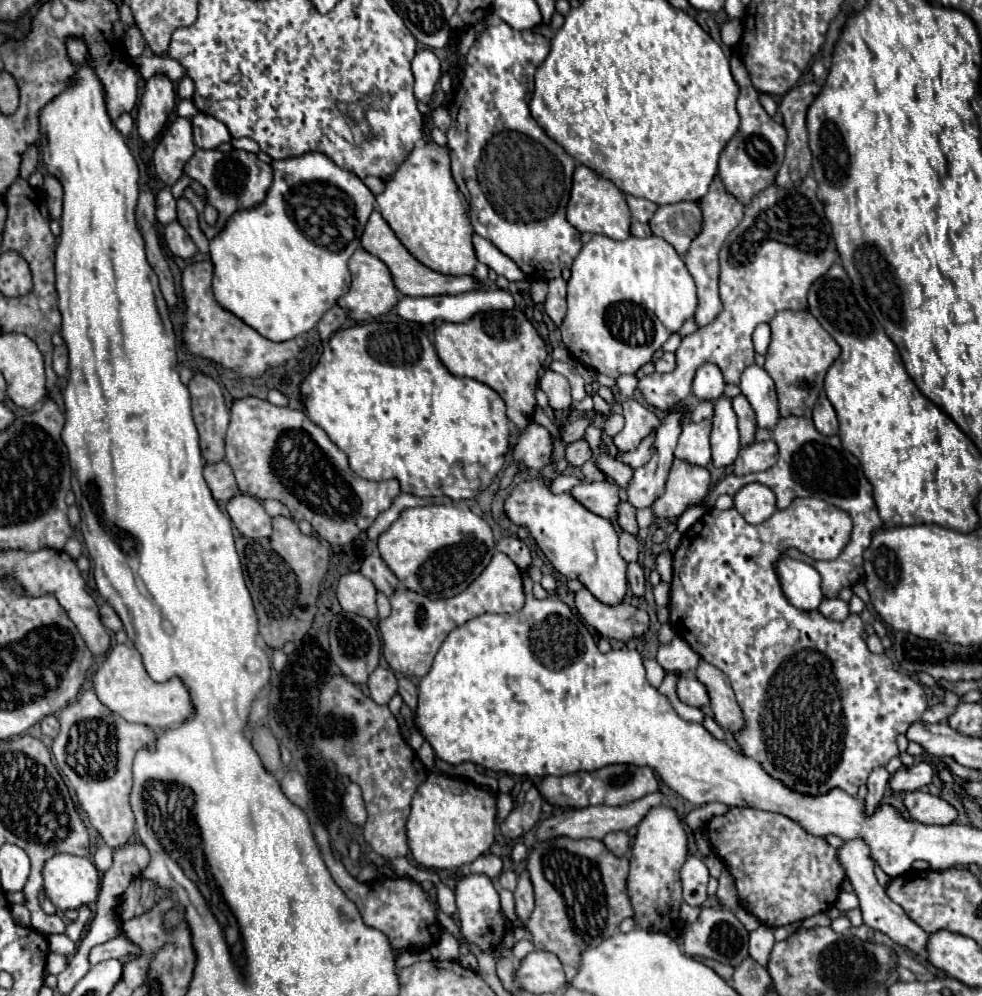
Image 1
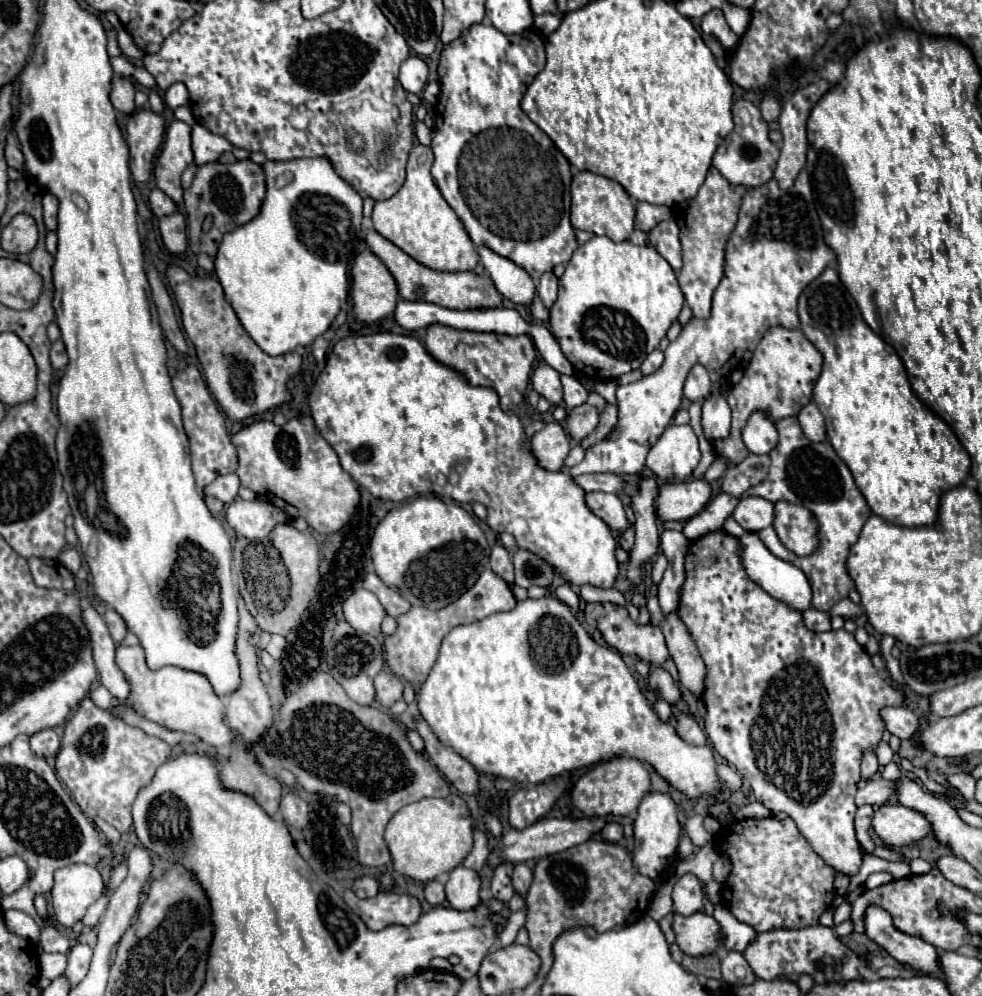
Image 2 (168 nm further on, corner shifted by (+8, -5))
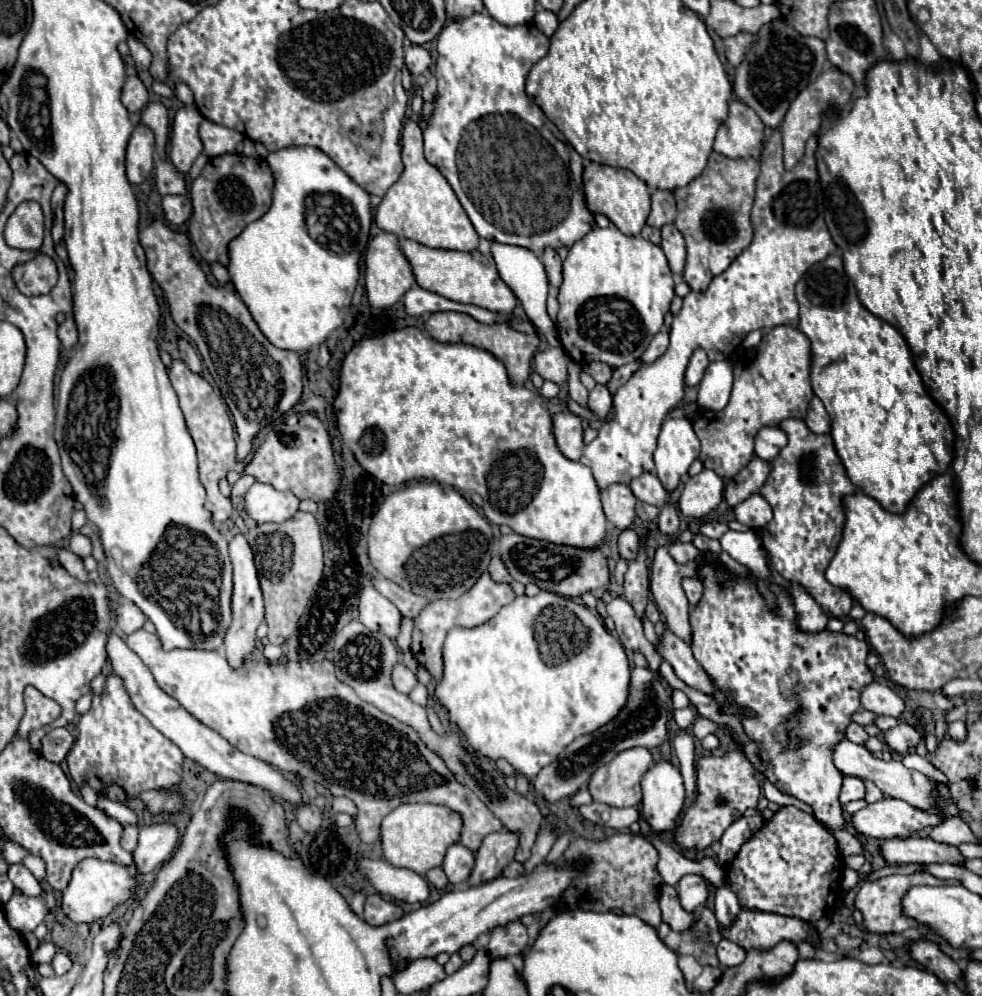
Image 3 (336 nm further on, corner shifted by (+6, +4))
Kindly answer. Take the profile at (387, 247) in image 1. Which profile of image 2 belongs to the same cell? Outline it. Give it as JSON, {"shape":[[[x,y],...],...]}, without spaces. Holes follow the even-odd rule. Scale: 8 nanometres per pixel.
{"shape":[[[376,230],[368,232],[364,238],[366,238],[368,248],[388,266],[388,270],[392,272],[392,276],[398,282],[398,290],[400,290],[402,298],[406,298],[406,300],[424,300],[424,302],[432,302],[432,304],[438,304],[444,308],[454,308],[454,310],[492,308],[492,306],[502,304],[502,296],[494,288],[494,282],[492,282],[492,278],[488,278],[488,274],[478,276],[476,272],[470,272],[470,270],[468,272],[438,272],[438,270],[426,268],[424,264],[416,262],[412,256],[402,252],[390,240],[382,238]]]}

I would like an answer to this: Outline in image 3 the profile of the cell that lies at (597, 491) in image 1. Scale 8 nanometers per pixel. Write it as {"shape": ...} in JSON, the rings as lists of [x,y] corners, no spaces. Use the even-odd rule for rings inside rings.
{"shape":[[[614,483],[606,489],[602,489],[600,497],[602,497],[604,513],[606,513],[606,517],[610,517],[608,521],[612,525],[616,525],[618,529],[628,529],[636,517],[636,513],[634,513],[636,497],[630,493],[630,489],[626,485]]]}

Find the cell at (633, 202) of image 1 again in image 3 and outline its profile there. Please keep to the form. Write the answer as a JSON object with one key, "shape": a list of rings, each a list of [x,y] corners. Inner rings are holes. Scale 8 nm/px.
{"shape":[[[654,191],[650,199],[652,199],[652,209],[646,223],[656,229],[660,229],[666,223],[672,223],[676,217],[676,201],[672,191]]]}

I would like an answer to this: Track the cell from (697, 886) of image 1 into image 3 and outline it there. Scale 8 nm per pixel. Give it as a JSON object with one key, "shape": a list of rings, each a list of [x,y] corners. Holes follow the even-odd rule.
{"shape":[[[684,875],[678,885],[678,897],[680,897],[680,903],[686,911],[696,911],[700,909],[704,903],[706,903],[706,897],[708,897],[708,885],[706,881],[700,877],[700,875]]]}

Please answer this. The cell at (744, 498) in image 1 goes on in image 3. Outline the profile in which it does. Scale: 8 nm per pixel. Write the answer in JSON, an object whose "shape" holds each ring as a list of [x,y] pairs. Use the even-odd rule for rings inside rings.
{"shape":[[[754,493],[734,507],[734,515],[742,525],[750,529],[762,529],[772,517],[772,507],[760,493]]]}

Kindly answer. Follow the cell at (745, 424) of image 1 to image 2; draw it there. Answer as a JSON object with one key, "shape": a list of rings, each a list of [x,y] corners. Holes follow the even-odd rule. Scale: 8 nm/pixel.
{"shape":[[[782,326],[770,328],[760,340],[760,346],[754,350],[754,356],[744,370],[742,380],[728,392],[728,404],[732,408],[732,430],[728,438],[712,444],[714,454],[725,457],[729,468],[740,463],[749,454],[742,441],[742,428],[746,426],[748,418],[754,412],[766,414],[772,422],[788,416],[798,416],[798,412],[812,398],[812,384],[818,380],[820,370],[822,354],[814,348],[812,342],[806,340],[800,330],[786,330]]]}

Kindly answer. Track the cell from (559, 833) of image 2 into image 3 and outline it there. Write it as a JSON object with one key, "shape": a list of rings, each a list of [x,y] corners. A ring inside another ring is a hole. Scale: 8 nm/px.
{"shape":[[[496,831],[486,835],[476,853],[476,865],[468,885],[478,885],[480,881],[492,881],[498,875],[502,875],[502,869],[514,861],[518,839],[520,835],[514,831]]]}

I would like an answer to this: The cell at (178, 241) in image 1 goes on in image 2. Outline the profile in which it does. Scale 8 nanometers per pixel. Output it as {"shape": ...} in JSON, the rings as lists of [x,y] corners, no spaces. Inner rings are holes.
{"shape":[[[182,212],[168,214],[160,218],[160,234],[166,248],[174,254],[186,250],[186,218]]]}

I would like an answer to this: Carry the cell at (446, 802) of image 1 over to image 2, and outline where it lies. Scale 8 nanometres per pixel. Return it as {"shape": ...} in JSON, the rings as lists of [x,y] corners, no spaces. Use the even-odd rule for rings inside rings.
{"shape":[[[456,794],[446,798],[424,798],[398,810],[384,832],[394,870],[418,882],[430,882],[436,876],[460,866],[472,848],[472,818],[464,800]]]}

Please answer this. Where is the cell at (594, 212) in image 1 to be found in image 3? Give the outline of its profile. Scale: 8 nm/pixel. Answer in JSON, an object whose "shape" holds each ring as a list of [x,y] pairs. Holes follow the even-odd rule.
{"shape":[[[588,163],[582,175],[584,183],[584,201],[590,213],[606,215],[624,235],[638,235],[646,225],[650,213],[650,191],[644,181],[640,181],[628,169],[616,169],[600,163]]]}

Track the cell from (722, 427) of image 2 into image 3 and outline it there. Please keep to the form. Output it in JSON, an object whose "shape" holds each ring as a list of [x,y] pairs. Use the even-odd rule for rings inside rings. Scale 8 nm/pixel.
{"shape":[[[714,361],[708,365],[704,379],[698,387],[698,407],[708,411],[722,411],[728,405],[732,391],[732,365],[730,361]]]}

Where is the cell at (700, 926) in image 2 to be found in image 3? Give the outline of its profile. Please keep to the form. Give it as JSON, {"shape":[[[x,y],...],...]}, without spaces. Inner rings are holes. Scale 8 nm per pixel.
{"shape":[[[662,885],[660,889],[660,909],[662,909],[662,921],[668,923],[678,933],[688,931],[696,925],[694,913],[688,913],[682,909],[676,889],[670,885]]]}

